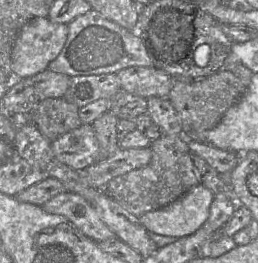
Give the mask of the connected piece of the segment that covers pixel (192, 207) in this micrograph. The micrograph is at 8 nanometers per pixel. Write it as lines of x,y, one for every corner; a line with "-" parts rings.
202,184
191,188
173,203
139,217
151,233
182,238
195,233
208,219
215,195

